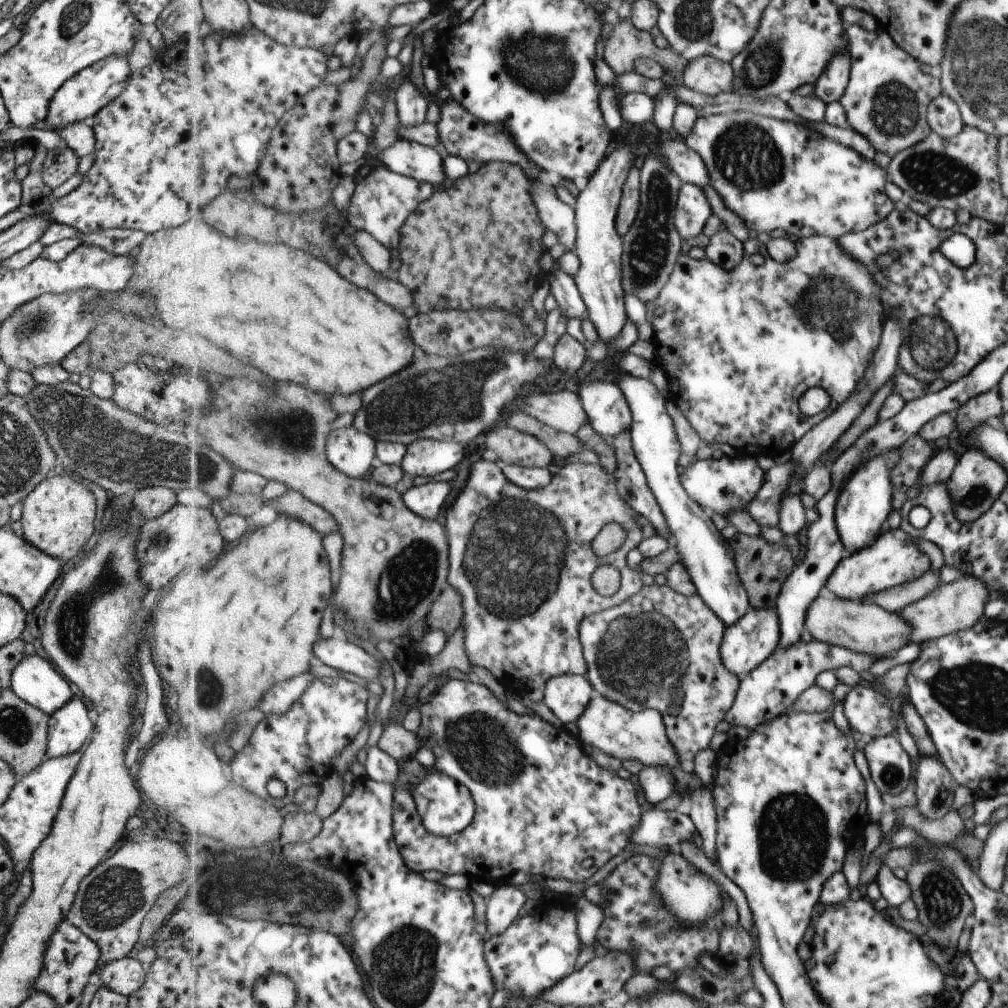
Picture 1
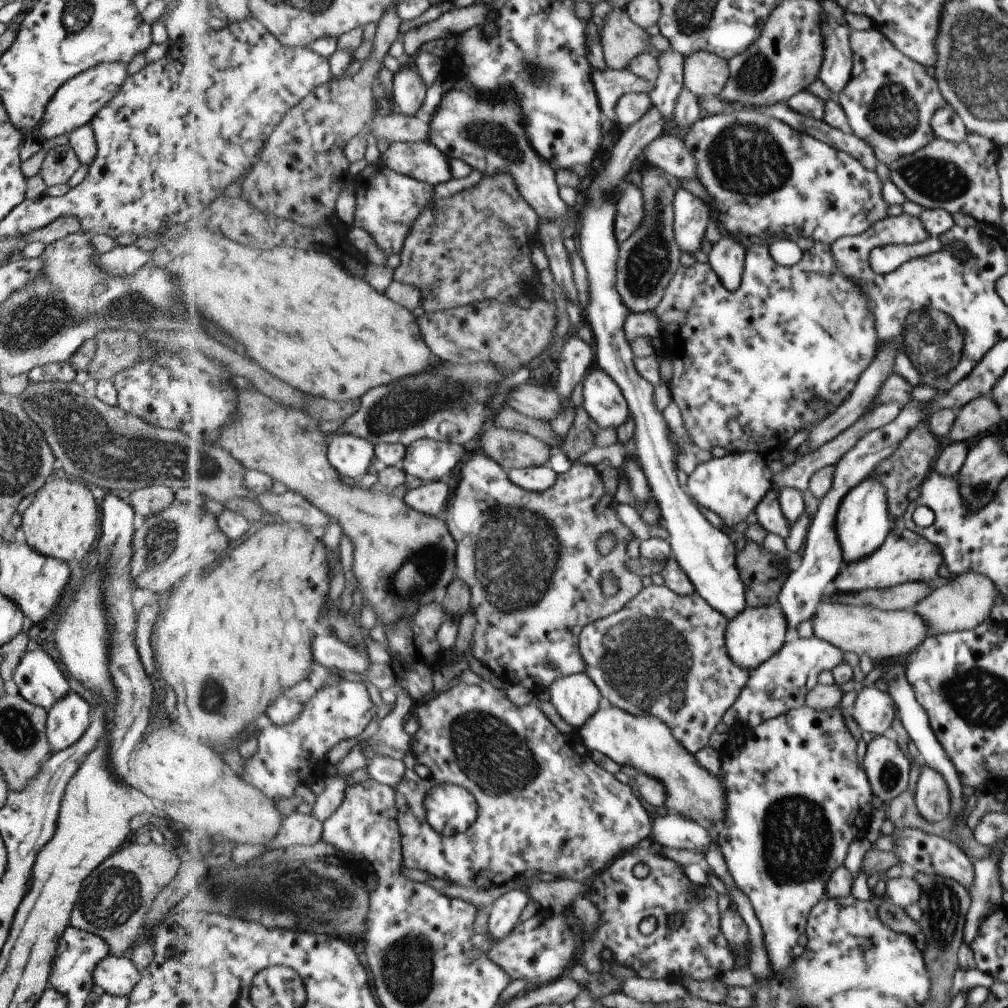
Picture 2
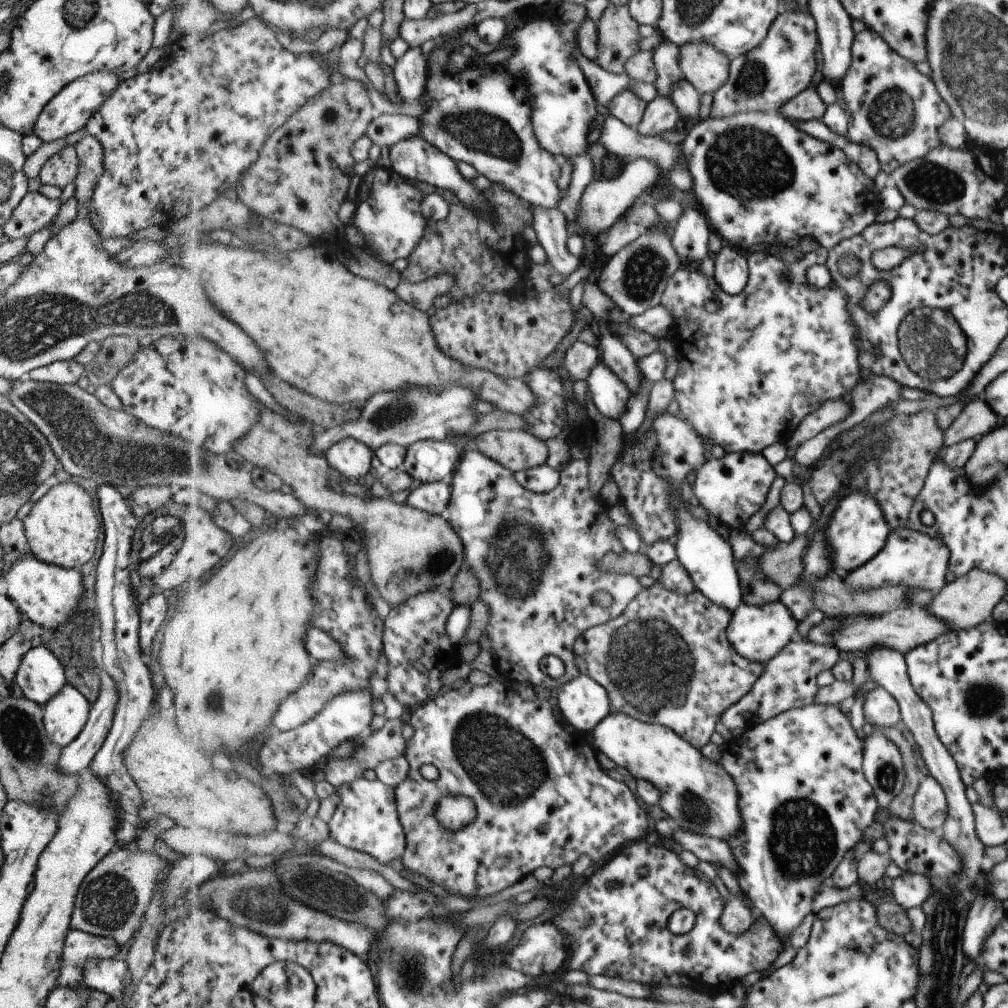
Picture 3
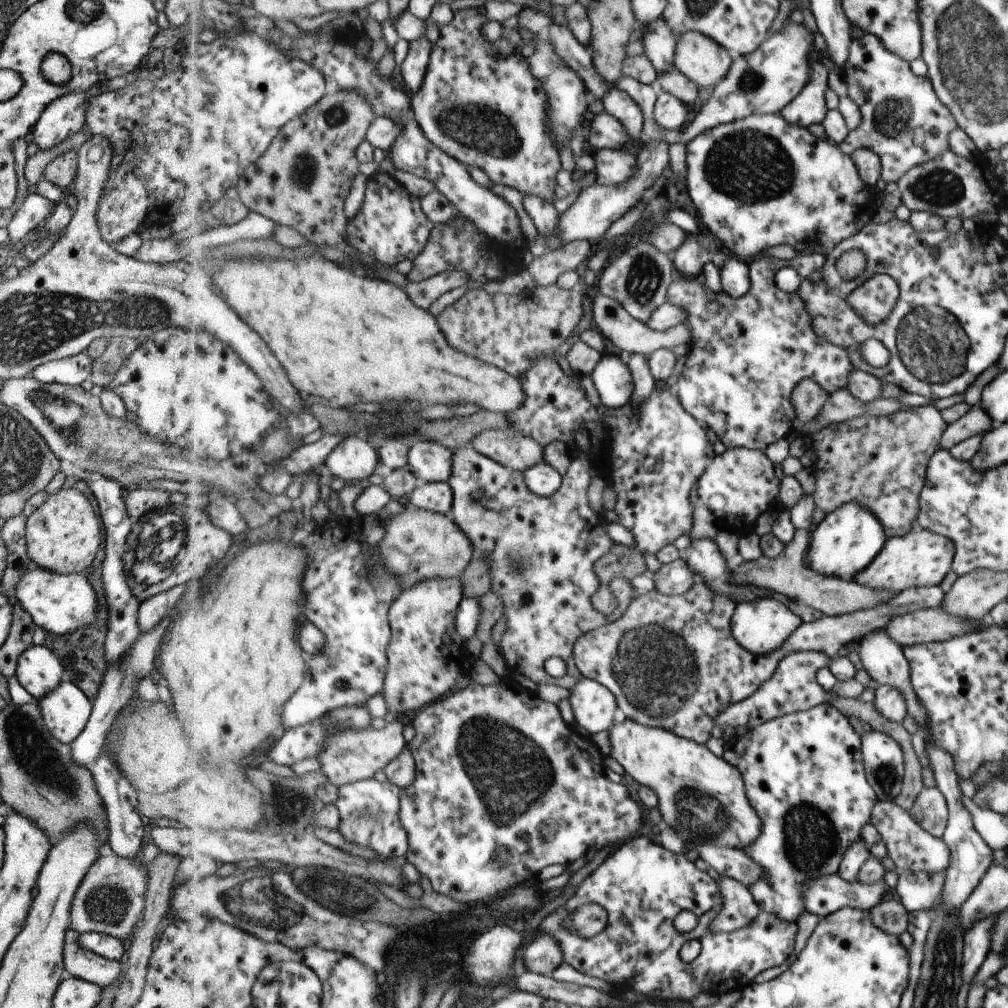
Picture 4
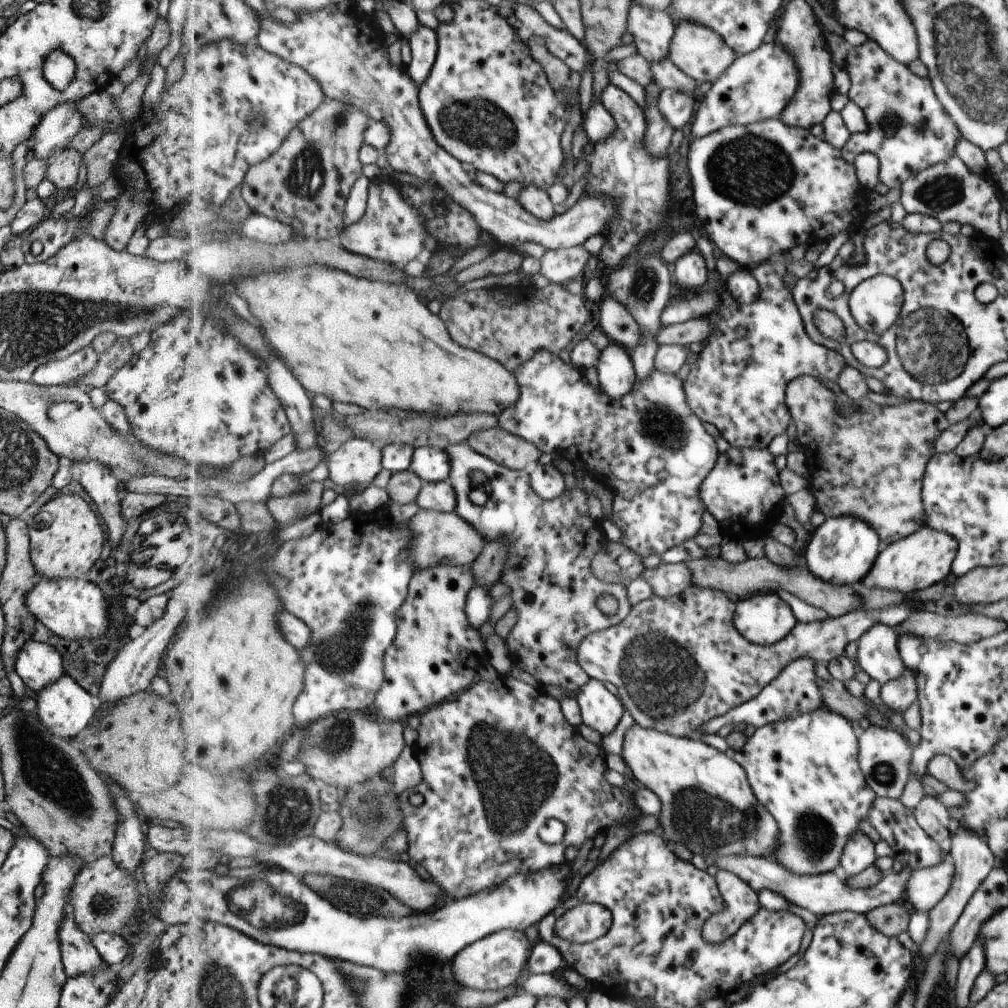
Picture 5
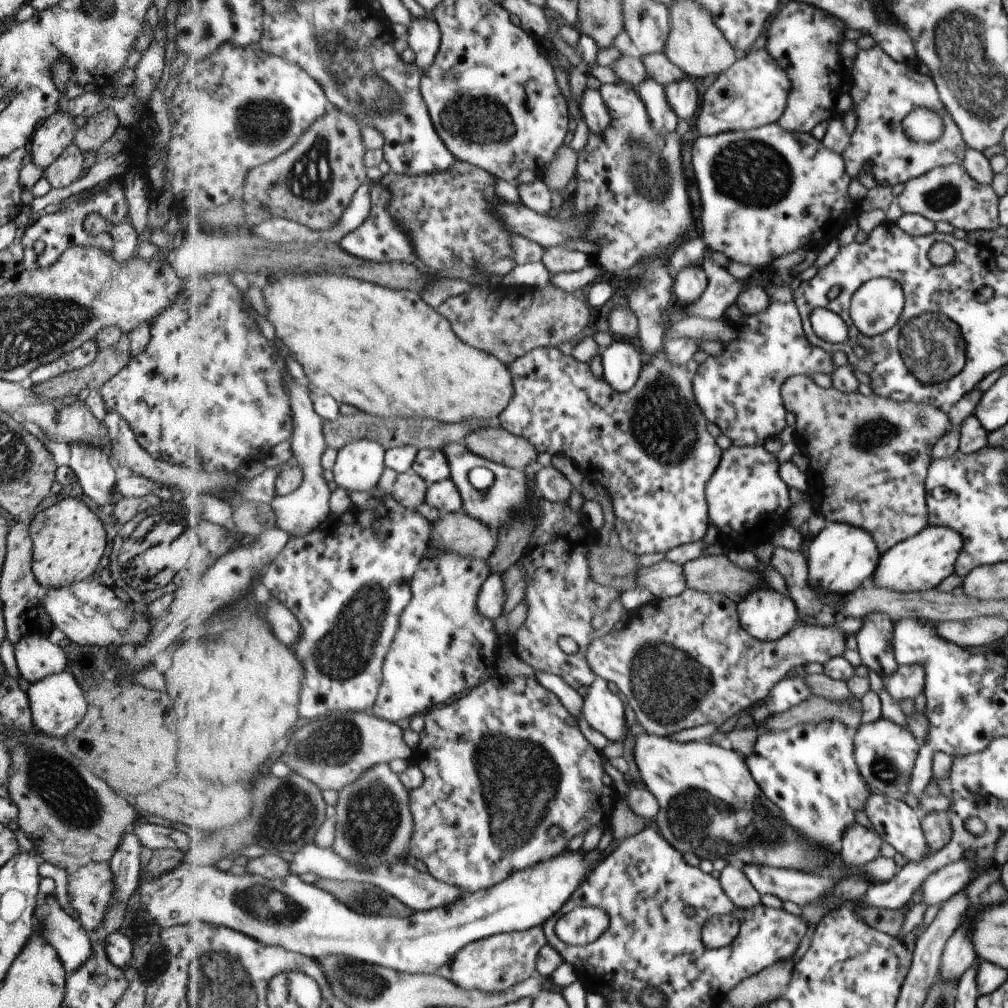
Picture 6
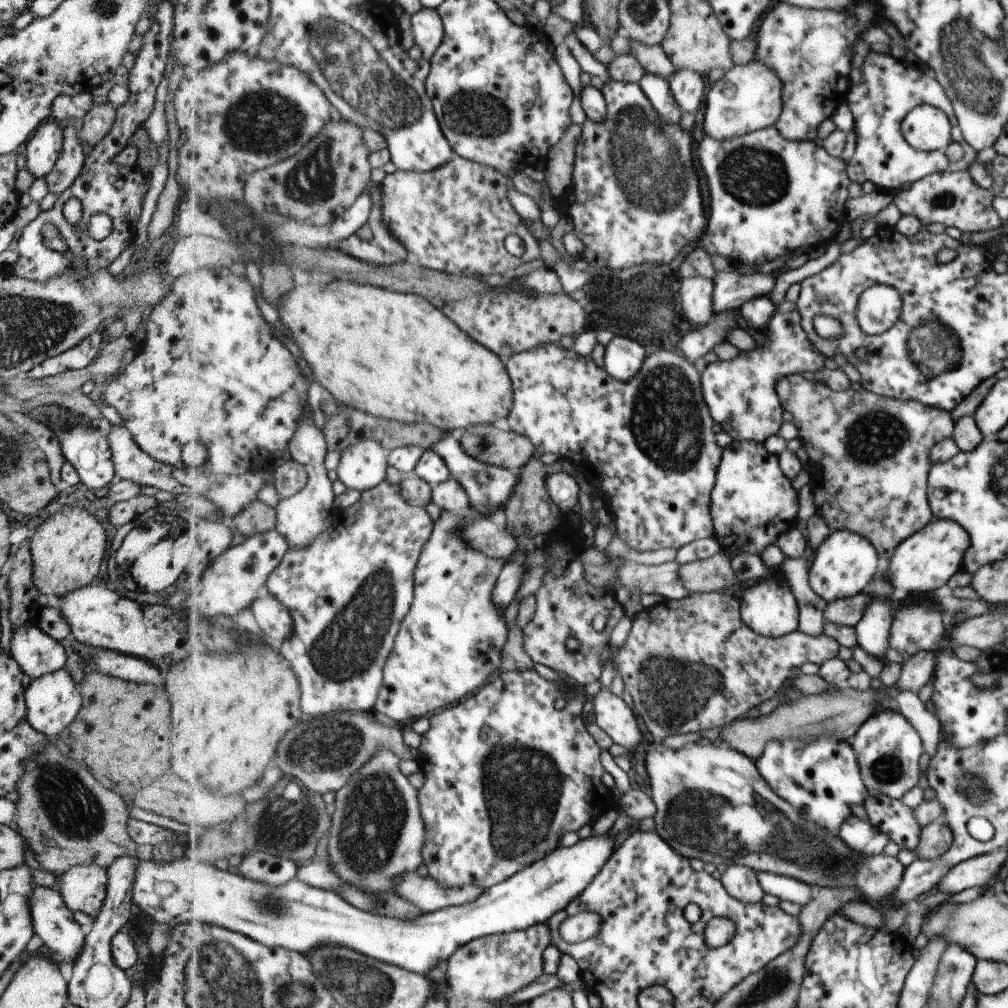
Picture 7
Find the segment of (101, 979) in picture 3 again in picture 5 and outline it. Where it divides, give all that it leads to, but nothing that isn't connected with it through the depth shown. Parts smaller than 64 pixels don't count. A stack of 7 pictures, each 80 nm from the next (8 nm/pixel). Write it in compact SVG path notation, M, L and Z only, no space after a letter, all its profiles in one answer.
M65 916L59 926L59 945L64 976L103 972L108 966L101 960L97 950L91 946L89 936L73 924L70 916Z

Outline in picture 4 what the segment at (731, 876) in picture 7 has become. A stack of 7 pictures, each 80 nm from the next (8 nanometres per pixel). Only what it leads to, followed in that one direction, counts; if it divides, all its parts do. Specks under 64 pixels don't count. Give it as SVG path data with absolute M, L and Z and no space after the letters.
M722 876L720 888L724 897L724 908L713 924L717 932L743 930L759 917L761 908L745 884L729 876Z

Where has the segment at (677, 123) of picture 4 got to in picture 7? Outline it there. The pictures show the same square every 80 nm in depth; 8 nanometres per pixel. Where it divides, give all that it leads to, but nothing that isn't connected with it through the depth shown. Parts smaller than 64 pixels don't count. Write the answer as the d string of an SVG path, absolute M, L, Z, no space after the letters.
M678 69L670 80L675 98L684 112L697 112L705 98L705 80L701 73L691 69Z

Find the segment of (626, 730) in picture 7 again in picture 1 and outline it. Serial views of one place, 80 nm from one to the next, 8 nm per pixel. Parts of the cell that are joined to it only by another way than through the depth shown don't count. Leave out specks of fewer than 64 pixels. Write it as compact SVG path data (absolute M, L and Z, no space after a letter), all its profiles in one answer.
M571 673L552 678L543 690L543 702L563 724L577 724L596 694L587 676Z

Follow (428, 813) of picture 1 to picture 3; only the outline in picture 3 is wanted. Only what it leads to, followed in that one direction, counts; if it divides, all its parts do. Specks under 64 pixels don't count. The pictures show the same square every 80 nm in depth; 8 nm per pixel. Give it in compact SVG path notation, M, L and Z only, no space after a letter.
M445 796L437 806L437 820L453 832L463 830L477 818L477 806L469 796Z

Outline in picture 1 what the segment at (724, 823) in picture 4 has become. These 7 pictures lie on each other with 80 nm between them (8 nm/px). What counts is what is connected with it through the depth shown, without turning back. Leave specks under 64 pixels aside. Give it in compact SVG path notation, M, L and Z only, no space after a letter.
M595 694L584 715L577 722L578 733L586 744L622 760L639 761L644 767L669 769L676 780L676 793L691 795L695 790L695 775L686 771L676 746L669 738L664 716L657 709L631 712L608 697Z

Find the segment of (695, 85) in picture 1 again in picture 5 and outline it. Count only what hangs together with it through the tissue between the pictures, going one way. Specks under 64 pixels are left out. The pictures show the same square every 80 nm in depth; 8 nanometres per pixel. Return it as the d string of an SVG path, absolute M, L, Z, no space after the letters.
M683 20L676 24L675 36L671 42L668 58L697 83L710 82L713 84L732 67L733 62L737 60L737 54L733 48L729 48L725 44L721 34L717 34L715 30L689 22L689 20Z

